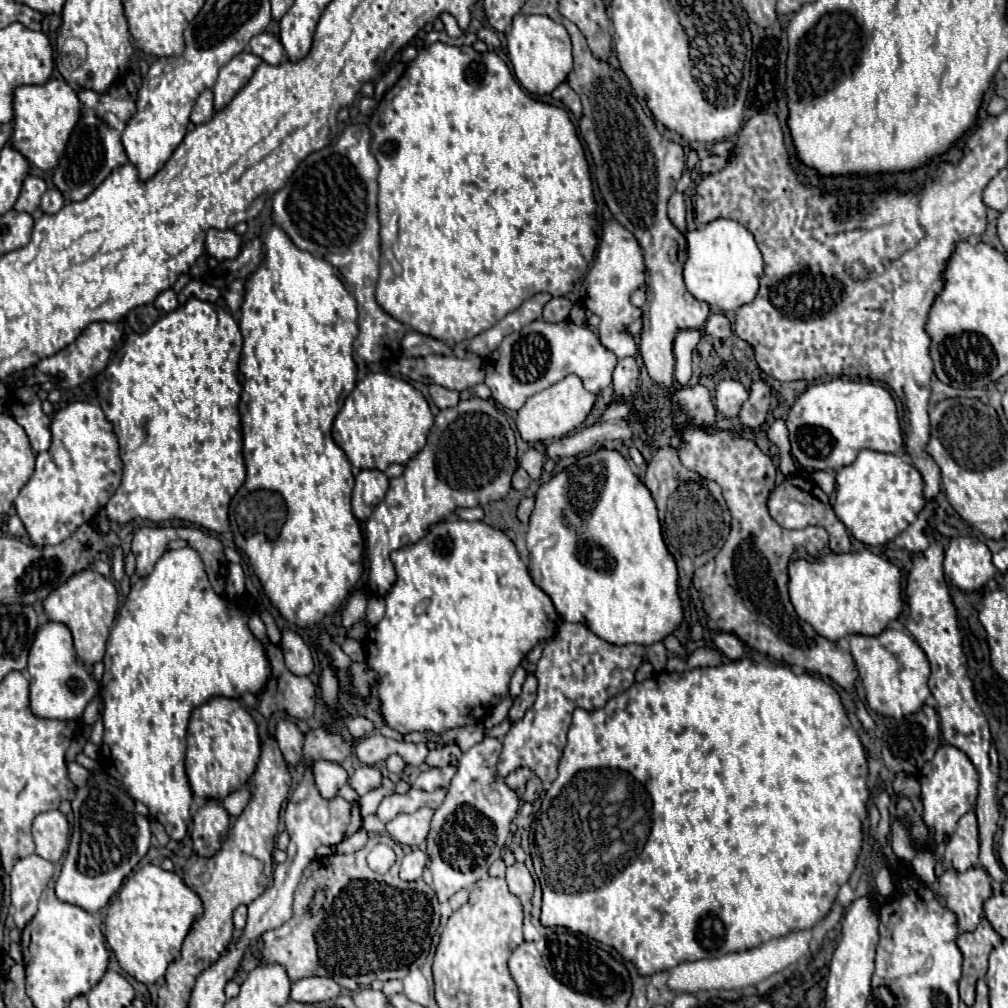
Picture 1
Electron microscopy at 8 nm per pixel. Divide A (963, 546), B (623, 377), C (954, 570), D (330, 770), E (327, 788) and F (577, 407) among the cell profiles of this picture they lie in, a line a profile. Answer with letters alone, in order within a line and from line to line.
A C
B
D E
F

